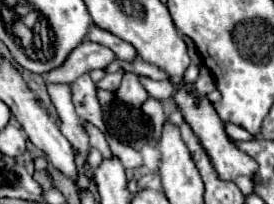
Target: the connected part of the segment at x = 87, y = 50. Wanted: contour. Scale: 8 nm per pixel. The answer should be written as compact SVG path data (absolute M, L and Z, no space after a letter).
M83 41L79 47L71 51L67 61L59 69L53 69L51 73L45 75L45 81L47 83L73 83L79 75L89 73L93 69L103 69L113 59L115 59L115 53L109 47L101 43L93 43L93 41Z

